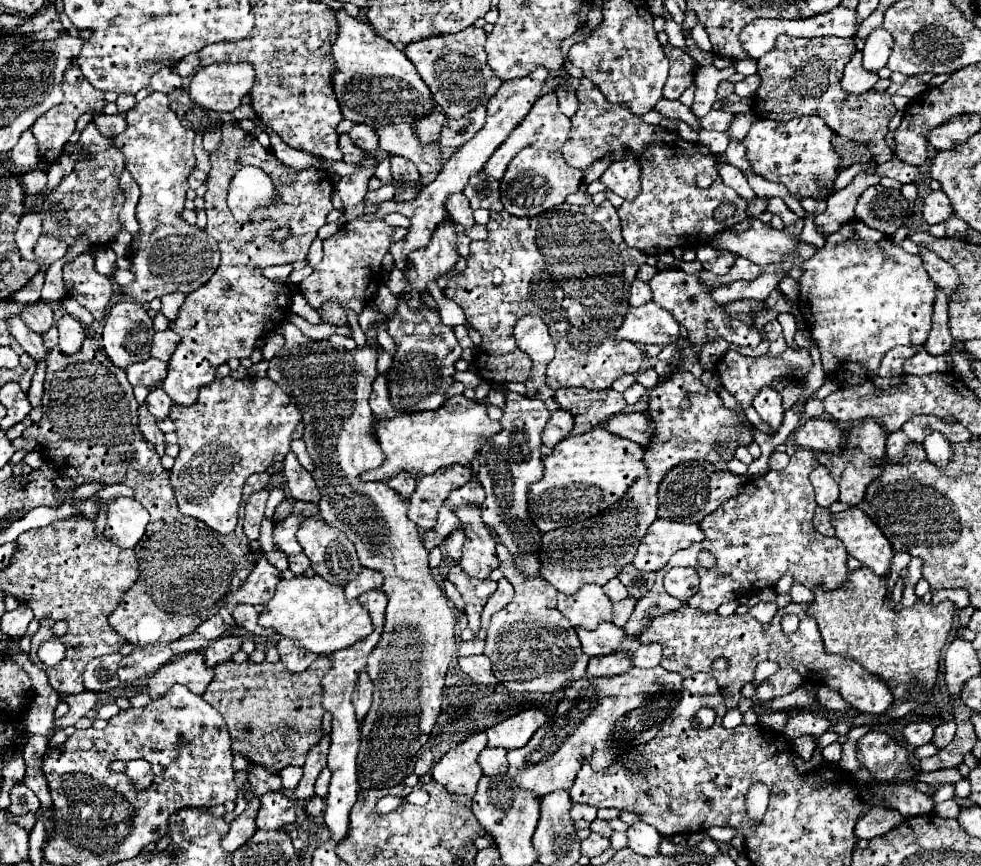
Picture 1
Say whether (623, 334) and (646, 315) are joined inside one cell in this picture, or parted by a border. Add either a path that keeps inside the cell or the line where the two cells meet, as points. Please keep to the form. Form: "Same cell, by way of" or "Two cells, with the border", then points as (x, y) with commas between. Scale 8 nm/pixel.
Same cell, by way of (638, 324)

